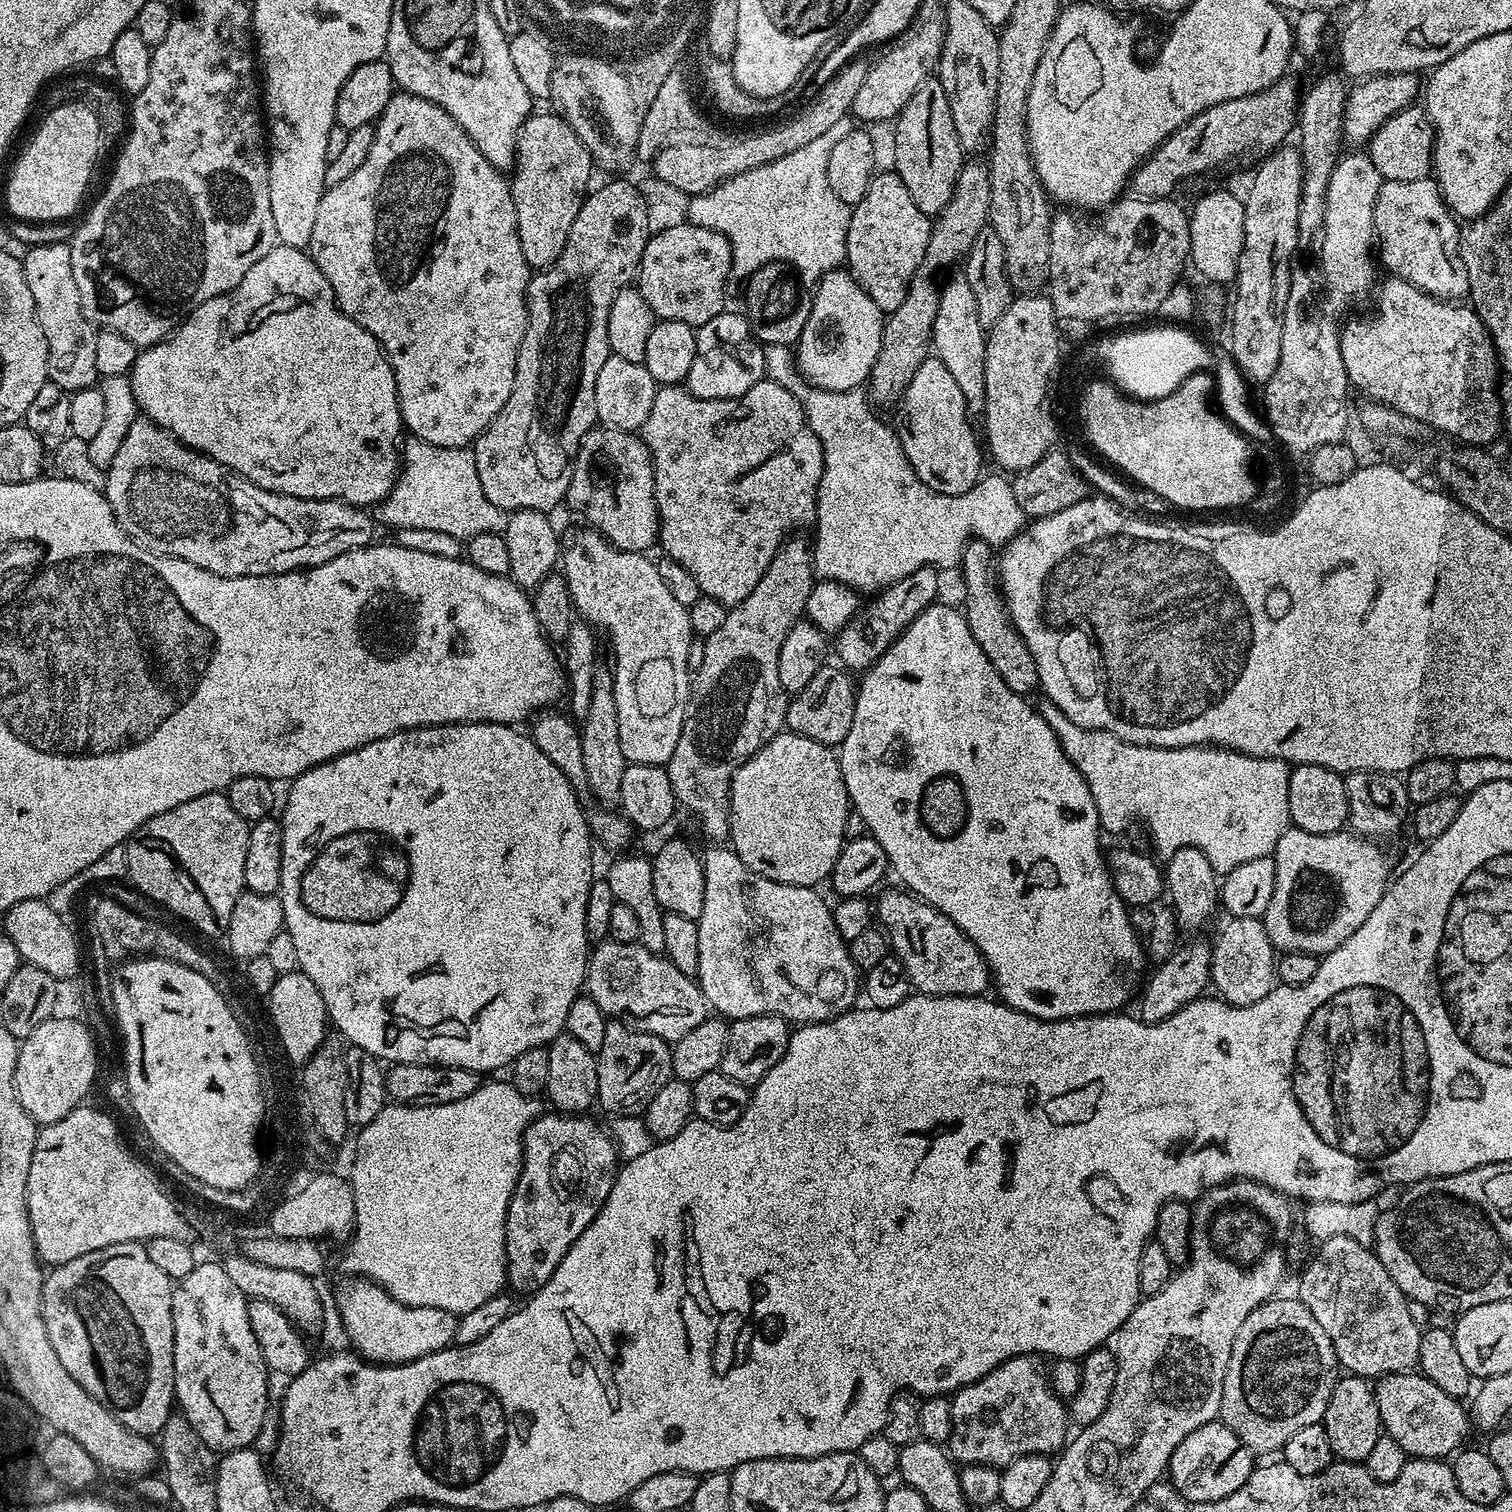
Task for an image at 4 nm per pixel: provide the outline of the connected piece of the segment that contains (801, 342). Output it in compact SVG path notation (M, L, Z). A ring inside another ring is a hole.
M843 267L828 272L815 285L810 318L806 318L806 326L794 345L795 363L801 376L813 387L830 391L849 391L867 385L874 370L874 362L878 362L885 319L886 314L878 302L866 294L864 287L852 277L851 272Z

